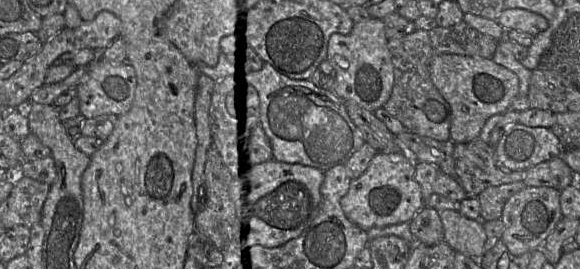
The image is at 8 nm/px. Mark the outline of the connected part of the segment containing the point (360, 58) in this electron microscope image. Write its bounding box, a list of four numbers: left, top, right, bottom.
[326,17,394,113]

